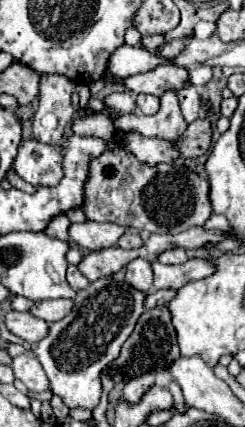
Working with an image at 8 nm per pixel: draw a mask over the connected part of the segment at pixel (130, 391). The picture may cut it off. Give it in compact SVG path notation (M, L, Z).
M148 372L148 374L140 376L140 378L134 378L134 380L130 380L130 382L126 384L122 398L124 398L128 404L138 404L140 398L150 390L152 384L154 384L154 372Z

